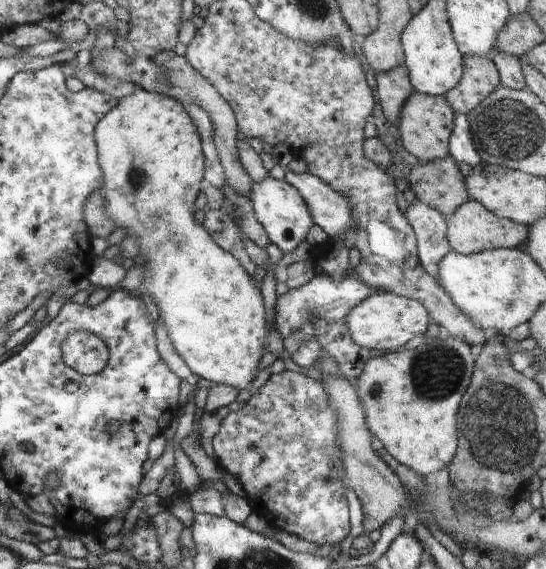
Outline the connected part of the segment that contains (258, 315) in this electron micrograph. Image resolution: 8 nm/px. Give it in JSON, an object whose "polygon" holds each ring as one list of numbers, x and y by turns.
{"polygon":[[138,90,131,95,125,96,119,103,106,113,105,117,96,125,95,143,99,156,99,165,103,172,103,197,105,198,107,216,115,224,128,231,128,236,134,236,139,242,139,255,145,255,145,263,148,270,145,272,145,279,139,290,139,293,148,292,154,297,154,301,159,307,160,317,164,319,165,328,168,331,169,339,174,344,176,351,186,362,186,365,192,370,193,377,199,376,212,383,223,384,227,387,234,387,241,390,248,389,255,381,258,366,261,358,265,355,264,348,268,343,268,334,266,330,266,307,261,289,256,286,253,277,250,276,241,262,230,253,223,251,214,239,206,232,201,223,196,223,194,202,201,192,201,185,204,183,203,176,206,166,205,154,203,153,201,136,190,115,186,112,183,105,172,96,161,94,159,92,148,92,147,90]]}

